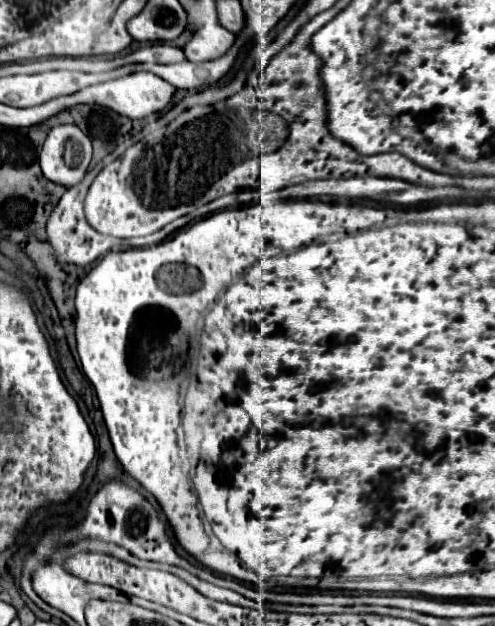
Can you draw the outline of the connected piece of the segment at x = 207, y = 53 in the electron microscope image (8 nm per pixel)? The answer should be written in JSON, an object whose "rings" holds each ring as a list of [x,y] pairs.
{"rings":[[[203,25],[183,45],[183,53],[189,61],[209,61],[223,55],[235,41],[235,35],[221,25]]]}

